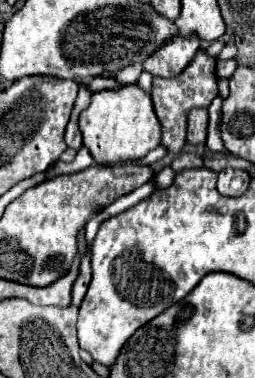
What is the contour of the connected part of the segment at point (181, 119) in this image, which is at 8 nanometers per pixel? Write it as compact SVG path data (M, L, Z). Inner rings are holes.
M198 49L194 59L190 61L190 65L170 77L154 77L152 83L152 103L154 103L154 111L160 119L160 123L164 125L164 147L168 147L170 153L178 153L184 143L186 143L186 125L188 125L188 113L196 107L208 107L212 103L212 99L218 95L218 79L216 79L216 57L208 55L204 49Z

